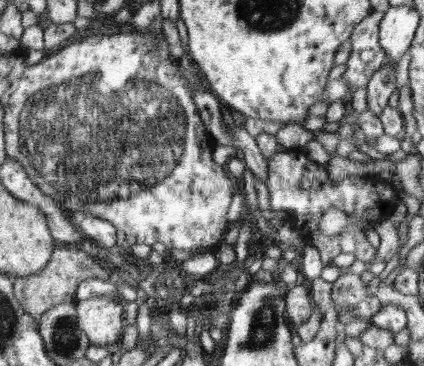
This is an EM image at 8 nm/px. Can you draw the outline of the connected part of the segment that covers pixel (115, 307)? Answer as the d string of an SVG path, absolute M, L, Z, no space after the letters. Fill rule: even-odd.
M106 294L101 297L89 297L86 300L77 301L76 308L78 324L87 334L89 344L98 346L108 346L108 344L110 344L114 348L114 342L116 342L116 340L120 341L120 334L122 334L122 330L124 330L124 316L122 316L122 314L124 314L124 308L122 308L120 304L116 304L116 302L114 302L114 297Z

